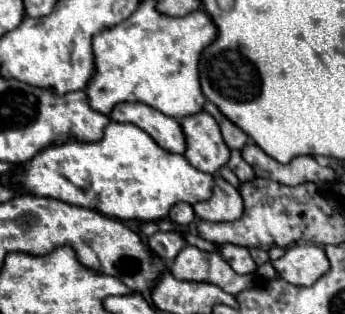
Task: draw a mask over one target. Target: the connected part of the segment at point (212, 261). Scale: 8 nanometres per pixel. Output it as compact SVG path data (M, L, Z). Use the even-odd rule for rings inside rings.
M184 246L184 250L174 258L170 272L176 280L210 282L234 296L254 282L252 276L236 274L216 252L204 252L196 246Z

